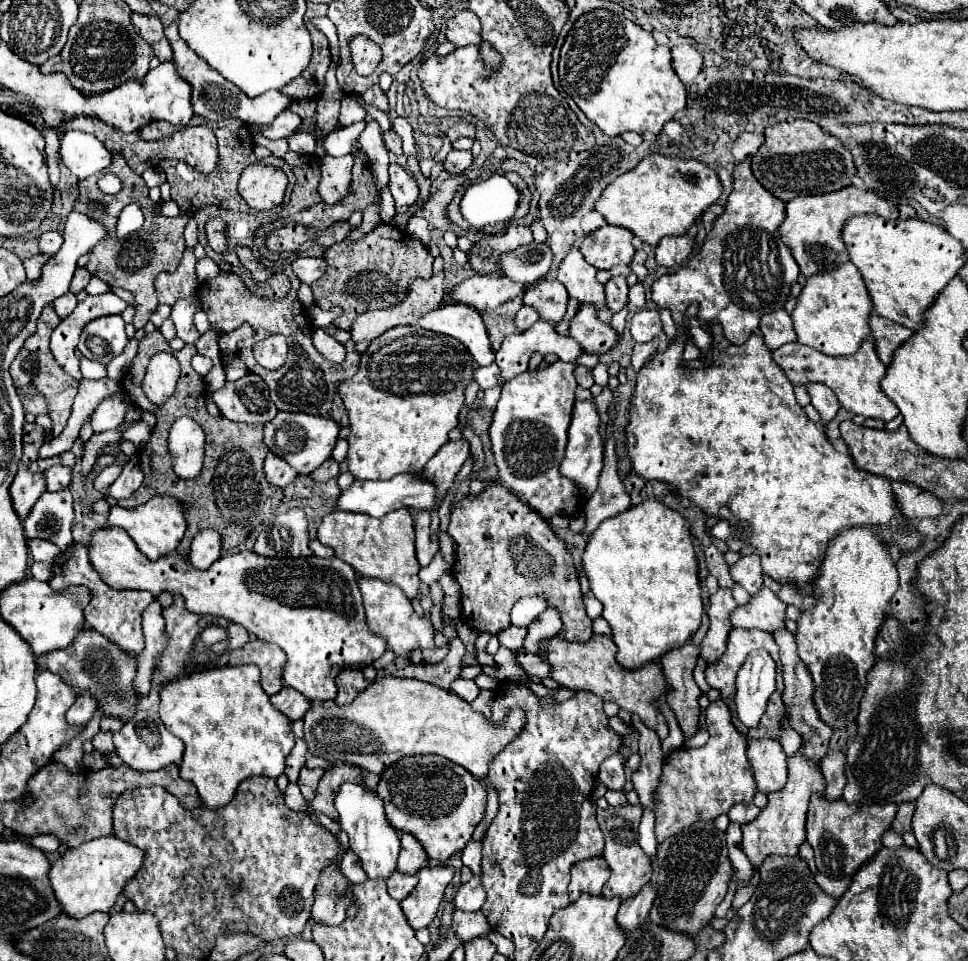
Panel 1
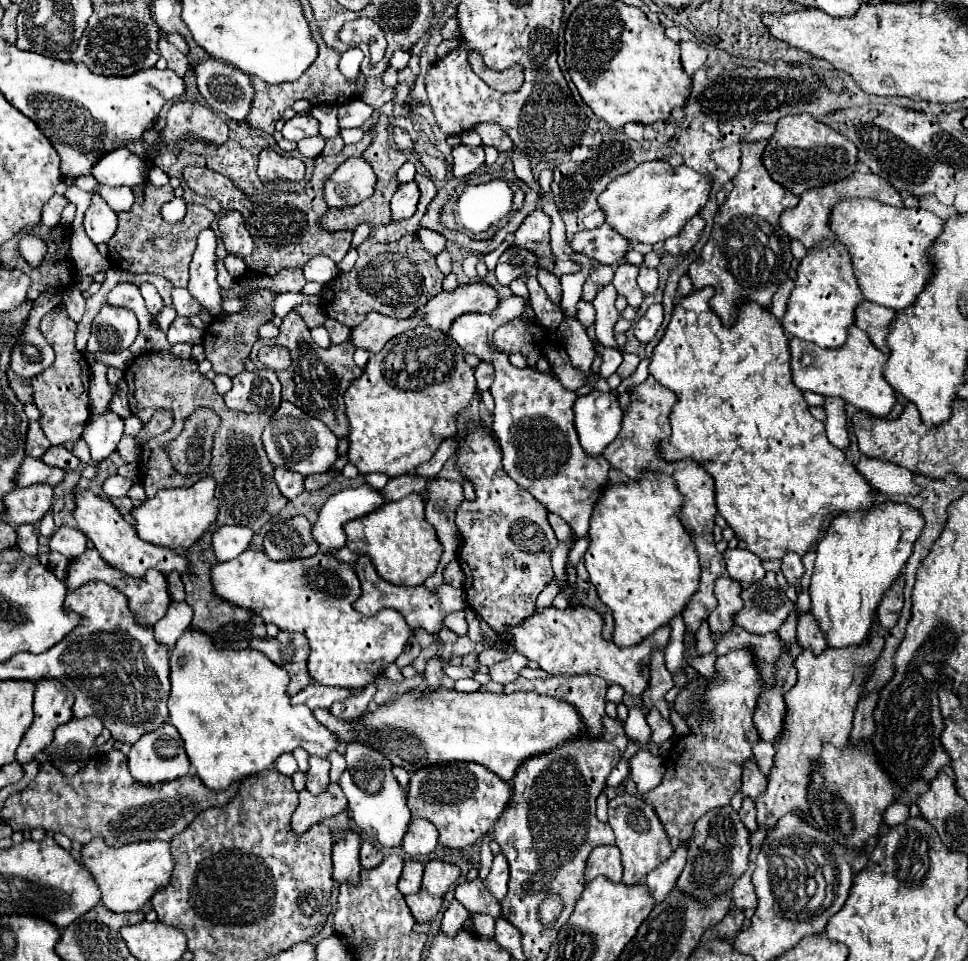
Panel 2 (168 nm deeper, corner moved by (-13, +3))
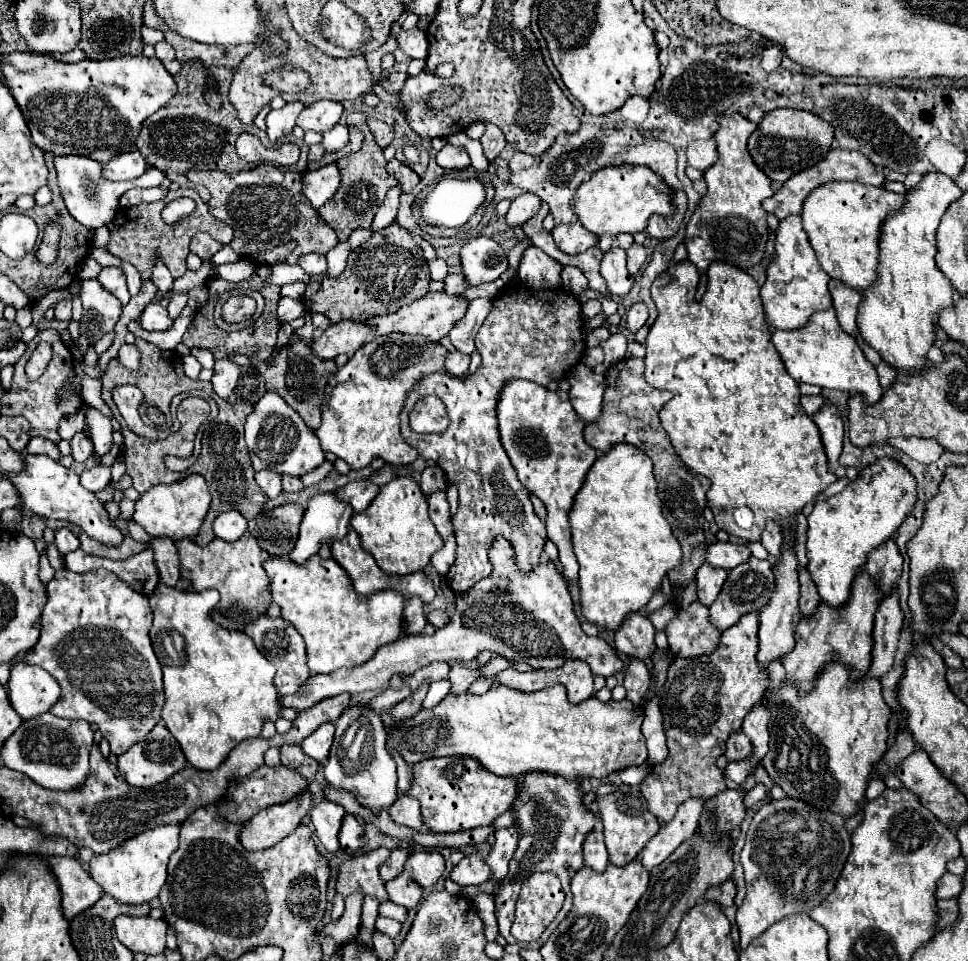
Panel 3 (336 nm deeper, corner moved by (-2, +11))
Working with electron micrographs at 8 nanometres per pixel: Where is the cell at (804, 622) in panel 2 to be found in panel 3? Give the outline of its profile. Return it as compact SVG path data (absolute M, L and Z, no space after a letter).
M801 568L801 572L799 572L799 582L801 582L801 598L799 598L801 614L803 614L803 616L811 616L811 614L817 610L821 598L817 596L817 586L813 584L807 568Z

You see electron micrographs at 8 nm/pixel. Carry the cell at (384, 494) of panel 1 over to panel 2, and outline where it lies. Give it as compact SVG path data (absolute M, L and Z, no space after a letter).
M370 484L340 490L330 496L318 514L318 522L312 528L312 536L320 544L320 550L326 554L332 548L342 548L346 542L346 538L342 538L342 526L348 520L382 508L384 504L386 502L384 496L380 496L380 490L372 488Z

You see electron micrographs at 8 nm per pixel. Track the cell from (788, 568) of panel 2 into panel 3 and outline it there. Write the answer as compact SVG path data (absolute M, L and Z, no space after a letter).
M769 522L761 534L761 544L767 548L769 554L773 554L775 558L781 554L781 544L783 544L783 534L779 524Z

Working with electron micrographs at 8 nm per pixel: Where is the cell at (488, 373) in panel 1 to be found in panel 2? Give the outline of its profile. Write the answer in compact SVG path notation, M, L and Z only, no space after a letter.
M480 362L478 368L476 368L476 382L478 382L478 388L480 388L480 390L490 390L492 380L494 380L494 368L492 368L492 364Z

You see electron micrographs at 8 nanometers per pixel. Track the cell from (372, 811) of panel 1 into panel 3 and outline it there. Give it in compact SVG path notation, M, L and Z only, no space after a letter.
M351 702L335 722L335 740L325 764L325 778L331 786L349 790L375 814L397 800L397 772L391 754L385 748L387 732L381 716L365 702Z

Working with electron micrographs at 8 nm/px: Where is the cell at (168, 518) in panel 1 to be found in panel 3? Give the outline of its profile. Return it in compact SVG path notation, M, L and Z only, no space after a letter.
M193 474L181 482L175 482L169 486L165 486L165 484L153 486L149 492L141 494L139 502L135 502L133 520L139 526L143 526L145 532L153 538L167 536L173 542L177 542L177 540L187 536L193 540L203 524L203 518L209 510L209 504L211 504L211 494L209 494L209 488L205 484L205 478L199 474Z

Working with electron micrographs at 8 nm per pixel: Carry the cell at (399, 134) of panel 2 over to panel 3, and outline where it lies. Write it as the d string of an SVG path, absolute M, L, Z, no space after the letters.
M367 118L367 126L369 126L371 134L375 136L375 142L377 142L381 148L385 148L385 146L391 144L391 140L393 140L393 130L391 130L391 126L387 126L385 122L381 122L381 120L377 120L377 118Z

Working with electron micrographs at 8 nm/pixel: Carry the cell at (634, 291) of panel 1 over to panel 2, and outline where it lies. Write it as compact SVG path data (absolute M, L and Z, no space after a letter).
M640 266L640 274L638 274L638 286L644 294L654 294L658 290L658 272L656 270L648 270L644 266Z

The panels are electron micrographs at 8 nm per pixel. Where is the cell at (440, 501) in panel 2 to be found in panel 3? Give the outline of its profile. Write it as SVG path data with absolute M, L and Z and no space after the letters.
M427 466L427 468L421 472L419 486L421 486L421 490L423 490L427 496L431 496L433 492L447 488L447 476L445 476L445 472L443 472L439 466Z

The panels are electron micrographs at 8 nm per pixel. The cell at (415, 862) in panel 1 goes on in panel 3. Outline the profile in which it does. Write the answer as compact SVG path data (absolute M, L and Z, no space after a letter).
M399 796L397 804L389 806L389 814L391 814L393 820L397 820L399 824L405 824L413 830L419 830L423 826L421 812L419 812L419 802L411 796Z

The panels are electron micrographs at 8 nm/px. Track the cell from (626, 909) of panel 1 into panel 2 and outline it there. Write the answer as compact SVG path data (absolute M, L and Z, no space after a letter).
M680 844L680 848L666 862L662 862L656 870L652 870L646 876L646 886L656 904L668 898L668 892L676 886L676 880L684 864L686 864L686 844Z

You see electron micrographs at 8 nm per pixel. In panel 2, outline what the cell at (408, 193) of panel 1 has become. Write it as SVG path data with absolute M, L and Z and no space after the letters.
M408 182L408 184L400 184L396 194L392 196L390 208L392 208L392 218L400 220L400 218L410 218L416 212L416 204L420 198L420 190L416 182Z

